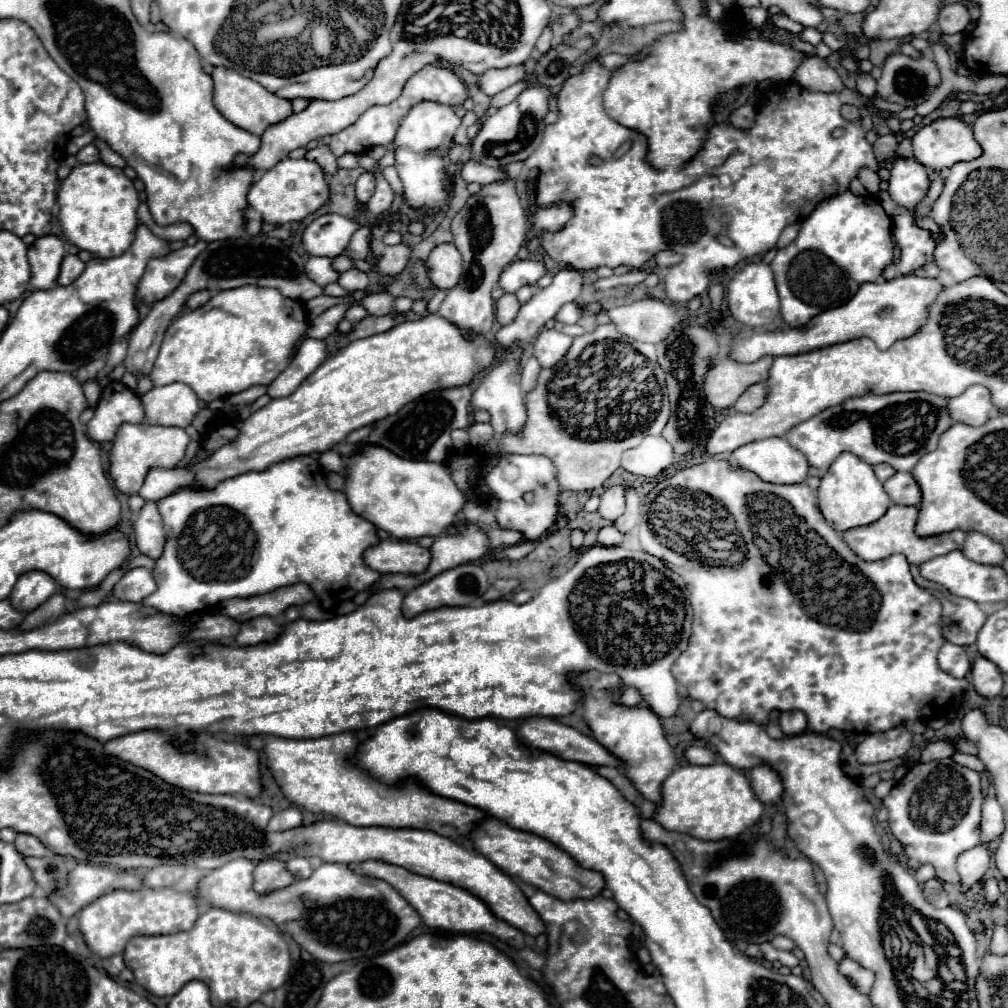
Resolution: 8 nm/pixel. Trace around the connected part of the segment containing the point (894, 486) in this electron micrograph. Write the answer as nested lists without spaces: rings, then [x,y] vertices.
[[[895,472],[895,476],[891,476],[883,486],[895,504],[903,504],[903,506],[921,504],[921,488],[913,480],[911,472]]]

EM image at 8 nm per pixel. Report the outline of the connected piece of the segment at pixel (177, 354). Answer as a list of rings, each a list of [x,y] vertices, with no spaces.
[[[241,286],[213,294],[213,298],[197,308],[177,316],[165,332],[159,356],[155,360],[151,380],[155,386],[181,382],[193,388],[203,402],[211,402],[221,396],[231,396],[247,390],[255,384],[271,384],[291,362],[291,350],[309,326],[307,310],[299,300],[281,296],[275,288]]]

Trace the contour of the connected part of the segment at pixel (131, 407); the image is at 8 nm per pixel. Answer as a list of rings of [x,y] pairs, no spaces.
[[[109,382],[103,388],[95,416],[87,424],[87,434],[95,442],[111,442],[121,424],[139,424],[145,420],[139,396],[123,382]]]

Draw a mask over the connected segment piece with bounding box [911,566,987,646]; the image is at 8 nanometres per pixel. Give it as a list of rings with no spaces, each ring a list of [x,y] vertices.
[[[911,566],[911,574],[919,586],[929,590],[943,606],[943,638],[959,644],[959,646],[971,646],[977,642],[977,632],[981,630],[981,624],[985,624],[985,612],[981,606],[973,600],[953,596],[949,590],[945,590],[939,584],[933,584],[931,580],[925,580],[919,574],[919,566]]]

